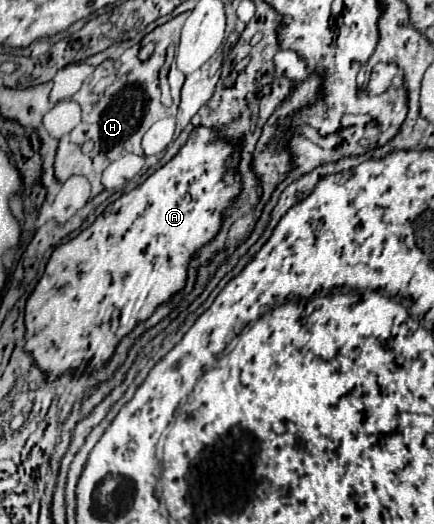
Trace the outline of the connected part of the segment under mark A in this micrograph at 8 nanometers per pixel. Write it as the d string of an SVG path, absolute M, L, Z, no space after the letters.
M198 127L178 155L152 173L140 187L122 195L76 239L54 249L42 279L26 303L26 351L36 359L36 365L50 381L70 369L86 363L102 365L112 353L120 337L134 329L138 321L148 319L154 309L168 301L186 285L186 265L194 251L212 241L222 225L222 213L230 207L240 191L238 185L226 185L226 159L238 149L220 139L214 129Z

